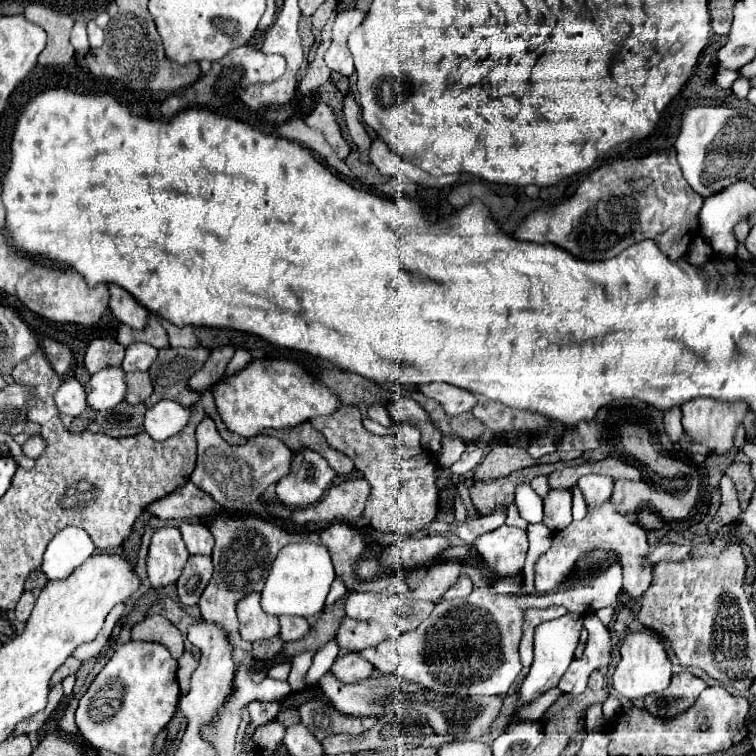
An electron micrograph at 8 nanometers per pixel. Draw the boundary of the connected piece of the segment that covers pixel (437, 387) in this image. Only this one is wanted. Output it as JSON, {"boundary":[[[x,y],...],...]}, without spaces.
{"boundary":[[[429,383],[429,385],[419,385],[417,387],[423,395],[437,399],[447,415],[459,415],[465,411],[471,411],[477,405],[477,397],[471,395],[469,391],[463,391],[459,387],[451,387],[449,383]]]}

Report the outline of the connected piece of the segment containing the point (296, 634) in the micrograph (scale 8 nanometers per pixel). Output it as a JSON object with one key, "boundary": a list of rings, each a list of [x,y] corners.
{"boundary":[[[279,617],[281,619],[281,631],[279,631],[279,637],[283,641],[295,641],[295,639],[301,639],[307,631],[309,631],[309,623],[307,619],[299,619],[299,617]]]}

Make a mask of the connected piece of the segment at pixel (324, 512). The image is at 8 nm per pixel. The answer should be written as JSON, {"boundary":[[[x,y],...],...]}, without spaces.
{"boundary":[[[351,479],[339,483],[329,489],[329,493],[311,507],[295,509],[291,521],[293,523],[309,523],[309,521],[353,521],[363,515],[363,507],[371,495],[371,485],[365,479]]]}

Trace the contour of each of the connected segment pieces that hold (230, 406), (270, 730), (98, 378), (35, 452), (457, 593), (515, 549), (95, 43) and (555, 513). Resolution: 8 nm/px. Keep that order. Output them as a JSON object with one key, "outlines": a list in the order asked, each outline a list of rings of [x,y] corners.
{"outlines":[[[[255,359],[235,375],[217,381],[213,385],[213,397],[225,427],[245,439],[257,437],[265,429],[291,429],[343,407],[335,393],[327,391],[323,383],[315,383],[303,365],[289,359]]],[[[271,721],[271,723],[265,723],[265,725],[257,727],[257,731],[253,735],[253,741],[255,741],[257,747],[273,751],[281,743],[283,735],[285,735],[285,727],[277,721]]],[[[121,367],[101,369],[91,375],[85,387],[87,407],[93,411],[107,411],[123,401],[125,389],[125,371]]],[[[33,435],[25,445],[23,445],[23,453],[27,455],[27,457],[39,457],[41,453],[43,453],[43,449],[45,449],[45,443],[43,443],[43,439],[39,437],[39,435]]],[[[459,577],[457,583],[443,595],[443,599],[457,599],[457,597],[467,597],[473,589],[473,583],[469,577]]],[[[501,525],[497,531],[485,533],[483,537],[479,537],[475,541],[475,547],[479,551],[479,555],[483,557],[485,565],[497,573],[499,577],[515,577],[523,571],[525,565],[525,555],[527,555],[527,533],[525,529],[519,527],[509,527],[509,525]]],[[[95,21],[87,23],[87,33],[89,33],[89,45],[91,45],[91,49],[97,49],[97,47],[103,45],[103,29],[99,29],[95,25]]],[[[551,489],[545,497],[545,517],[543,523],[551,531],[561,531],[571,523],[571,491]]]]}

